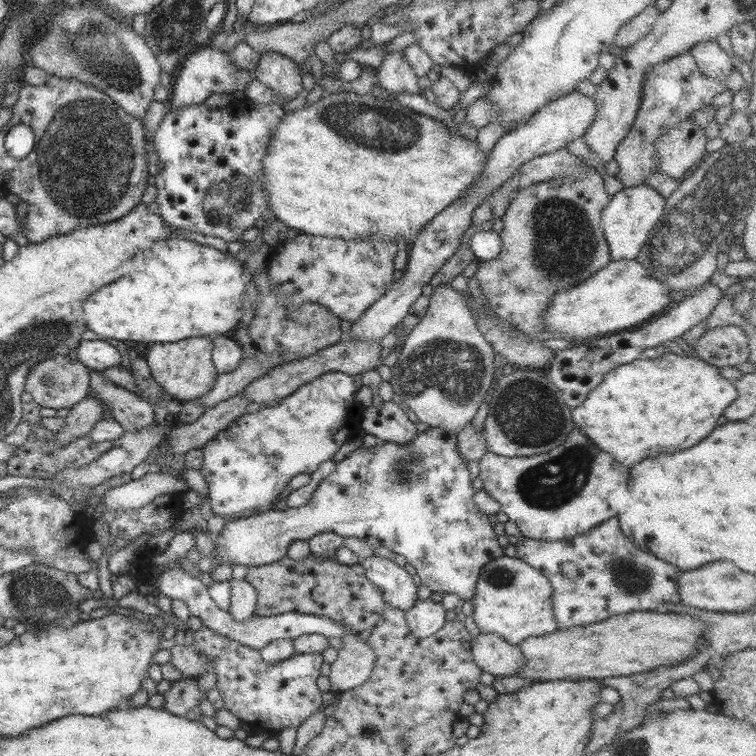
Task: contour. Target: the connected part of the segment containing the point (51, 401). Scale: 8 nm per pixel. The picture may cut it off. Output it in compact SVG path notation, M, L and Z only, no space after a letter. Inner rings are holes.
M68 355L52 357L34 365L25 381L25 392L33 397L40 407L54 410L72 409L74 404L88 398L90 389L90 372L79 361L72 361Z

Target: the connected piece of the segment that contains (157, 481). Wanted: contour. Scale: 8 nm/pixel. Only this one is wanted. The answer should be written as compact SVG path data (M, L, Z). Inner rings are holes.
M147 473L139 480L111 488L104 496L106 506L111 509L139 509L150 504L156 496L168 493L186 493L189 490L186 481L178 480L165 473Z

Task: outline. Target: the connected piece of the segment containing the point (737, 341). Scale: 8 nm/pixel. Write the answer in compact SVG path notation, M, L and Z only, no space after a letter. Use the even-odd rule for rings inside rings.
M722 326L707 330L694 344L698 359L719 368L736 367L749 361L750 350L744 330L738 326Z

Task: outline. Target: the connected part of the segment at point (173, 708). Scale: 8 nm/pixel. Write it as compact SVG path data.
M178 680L172 683L170 691L162 694L164 709L170 714L201 722L200 699L206 698L206 692L198 689L197 680Z

